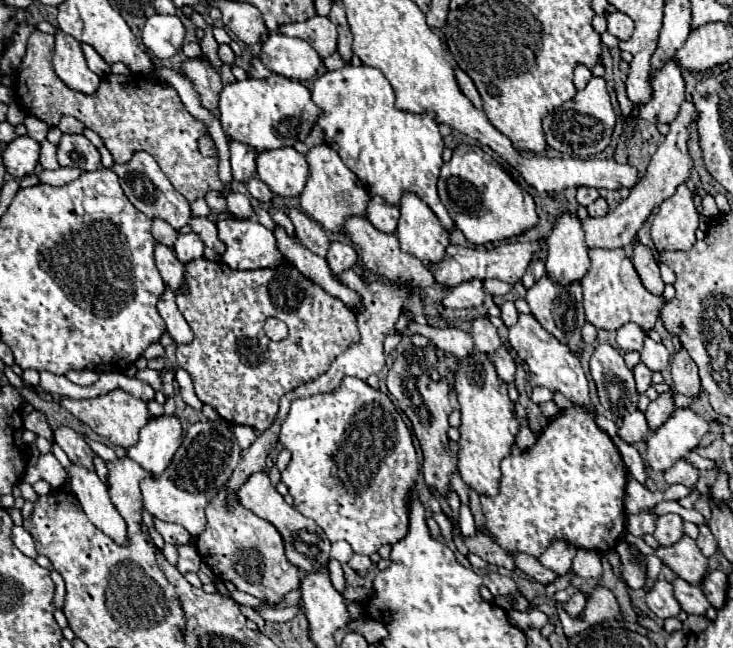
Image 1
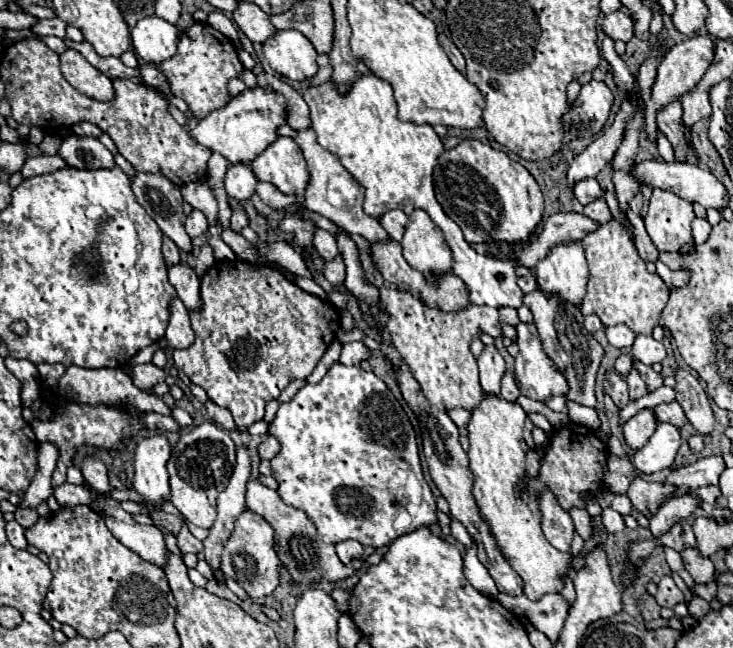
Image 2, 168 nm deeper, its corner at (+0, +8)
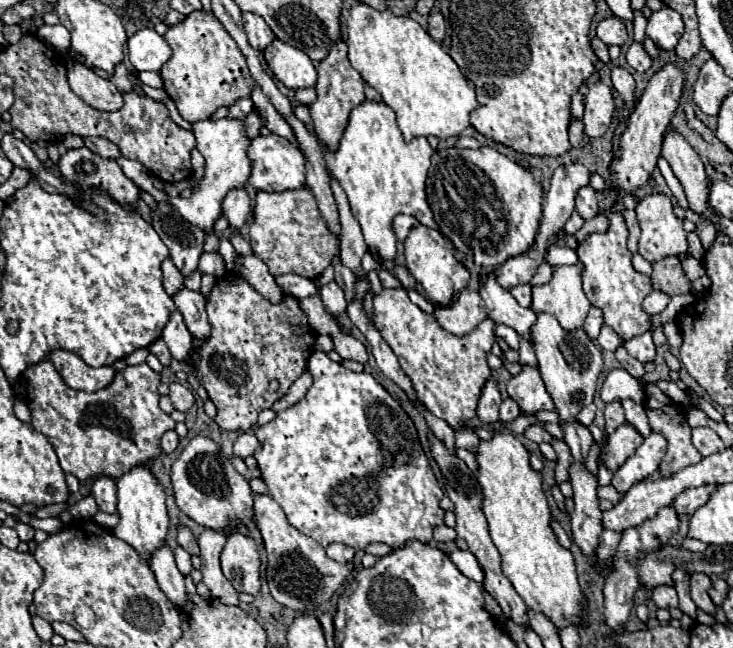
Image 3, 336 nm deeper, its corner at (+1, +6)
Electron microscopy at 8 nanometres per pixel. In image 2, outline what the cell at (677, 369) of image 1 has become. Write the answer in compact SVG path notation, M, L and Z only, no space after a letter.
M681 368L675 370L675 380L677 380L675 386L677 402L683 406L689 422L697 428L697 432L711 434L715 418L701 382L697 380L697 376L691 376L689 370L681 370Z

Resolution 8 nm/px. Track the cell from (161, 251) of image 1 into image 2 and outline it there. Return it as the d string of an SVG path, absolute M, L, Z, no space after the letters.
M171 264L167 268L169 272L169 282L175 286L177 296L181 298L181 302L195 310L201 306L201 298L199 298L199 278L195 274L195 270L189 264Z

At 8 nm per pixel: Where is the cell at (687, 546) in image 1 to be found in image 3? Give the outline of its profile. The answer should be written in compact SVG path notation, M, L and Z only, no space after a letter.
M692 574L692 576L690 576L690 596L692 596L694 604L696 604L700 610L704 610L706 614L714 616L716 606L714 606L714 602L712 602L710 596L708 596L708 588L710 588L710 586L712 586L712 582L710 582L710 578L708 578L706 574Z

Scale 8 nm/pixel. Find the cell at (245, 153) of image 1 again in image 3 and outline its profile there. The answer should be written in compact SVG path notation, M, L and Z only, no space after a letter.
M236 188L226 194L226 198L222 202L222 216L228 220L230 228L234 228L234 230L240 230L246 222L250 222L250 218L252 218L250 198L244 188Z

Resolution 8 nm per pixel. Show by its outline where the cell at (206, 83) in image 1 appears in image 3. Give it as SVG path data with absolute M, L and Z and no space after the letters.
M192 12L180 24L170 26L164 40L172 48L170 60L160 68L166 94L174 100L180 116L188 122L210 118L218 108L232 106L240 98L248 98L254 80L248 74L244 56L234 38L224 30L222 22L210 12Z

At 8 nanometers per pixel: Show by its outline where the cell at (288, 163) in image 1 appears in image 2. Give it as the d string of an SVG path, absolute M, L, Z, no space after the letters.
M279 136L265 152L253 160L257 180L277 186L283 194L303 196L309 182L307 164L301 148L293 138Z

